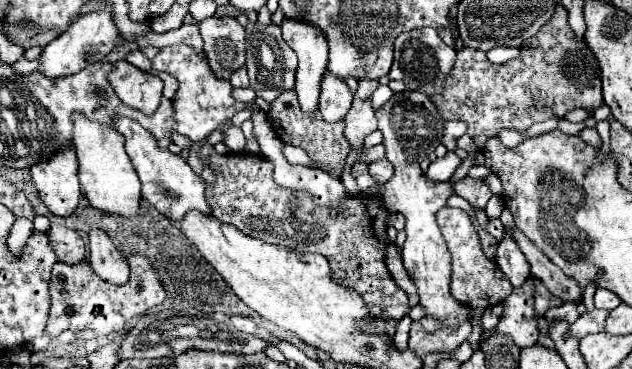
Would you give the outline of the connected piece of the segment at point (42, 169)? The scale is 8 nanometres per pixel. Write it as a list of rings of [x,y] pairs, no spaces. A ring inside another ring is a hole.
[[[61,150],[47,162],[31,166],[31,178],[39,200],[53,216],[67,218],[75,212],[81,188],[77,178],[77,156],[73,150]]]

